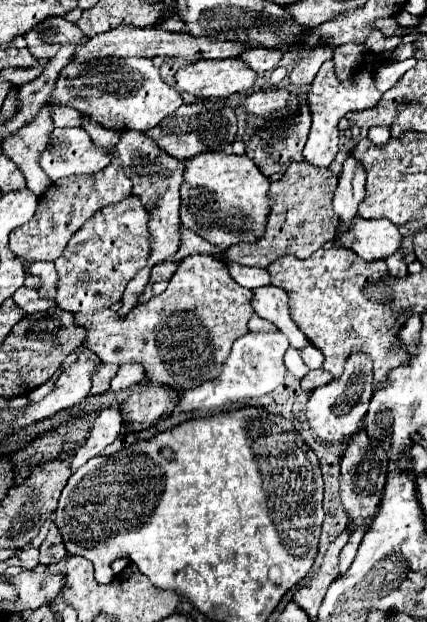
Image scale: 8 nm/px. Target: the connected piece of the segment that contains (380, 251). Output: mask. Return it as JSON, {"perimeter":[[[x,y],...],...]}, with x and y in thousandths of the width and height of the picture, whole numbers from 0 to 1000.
{"perimeter":[[[838,347],[838,357],[829,357],[829,367],[820,370],[796,367],[792,383],[801,395],[829,402],[857,421],[899,418],[918,412],[941,392],[932,363],[913,360],[899,350],[852,354]]]}

